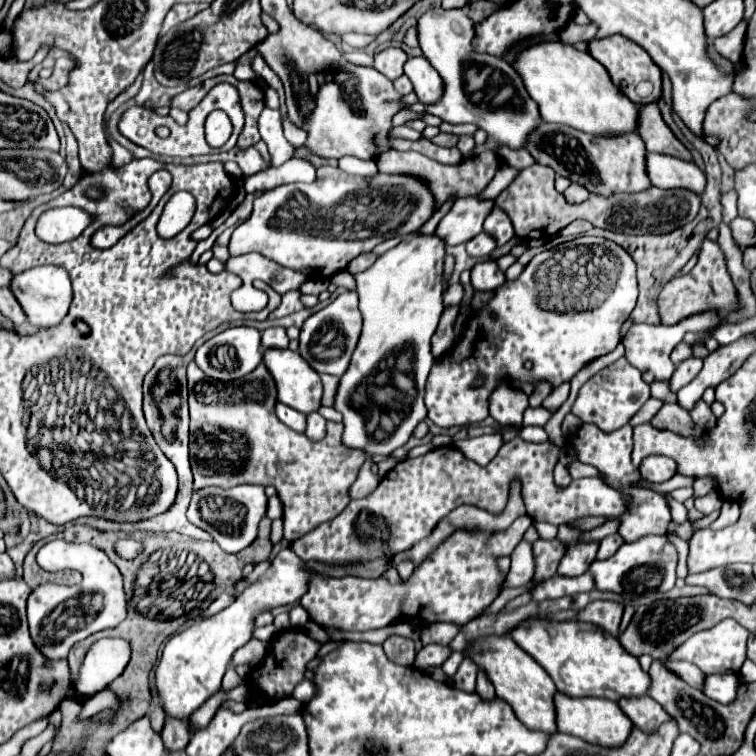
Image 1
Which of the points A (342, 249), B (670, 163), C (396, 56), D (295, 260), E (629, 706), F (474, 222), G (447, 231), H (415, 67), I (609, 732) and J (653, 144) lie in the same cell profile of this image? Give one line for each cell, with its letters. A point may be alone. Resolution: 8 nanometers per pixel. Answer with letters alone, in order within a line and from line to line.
A D
B
C
E
F G
H
I
J

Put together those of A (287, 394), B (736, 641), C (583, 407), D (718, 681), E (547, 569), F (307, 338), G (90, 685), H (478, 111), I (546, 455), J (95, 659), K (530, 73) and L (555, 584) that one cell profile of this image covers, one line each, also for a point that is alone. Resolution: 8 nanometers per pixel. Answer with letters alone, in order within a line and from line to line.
A
B
C
D
E
F
G J
H
I
K
L

